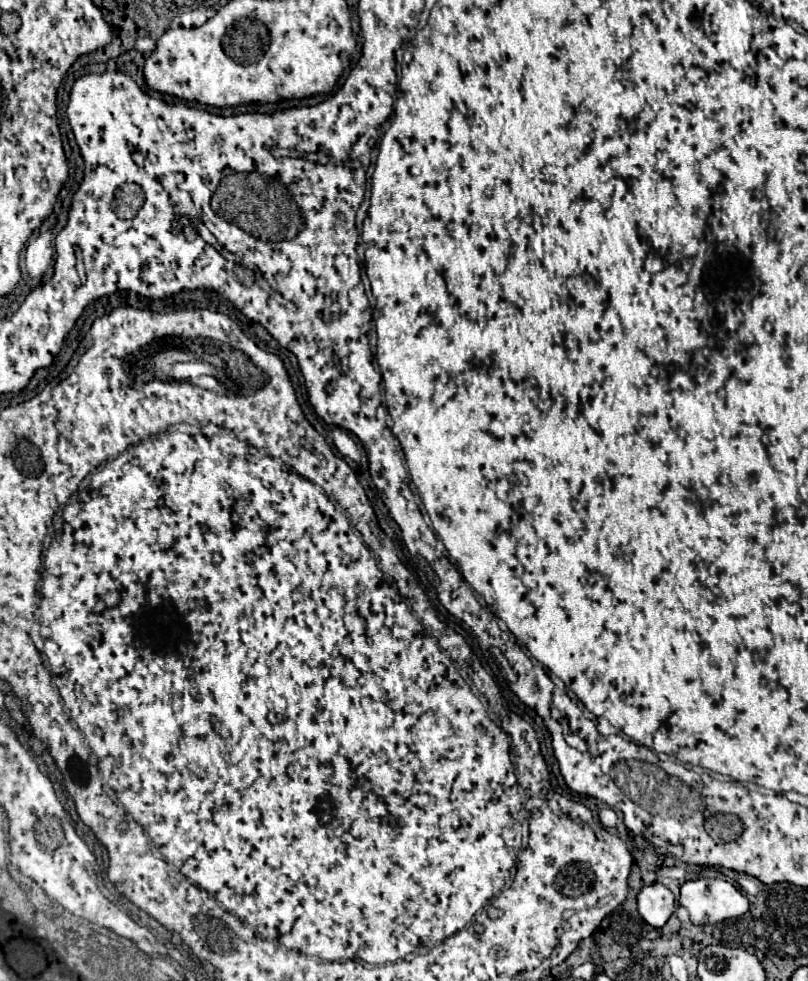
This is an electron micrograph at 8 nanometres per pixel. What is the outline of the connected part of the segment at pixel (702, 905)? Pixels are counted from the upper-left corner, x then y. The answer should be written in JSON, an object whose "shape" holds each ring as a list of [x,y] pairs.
{"shape":[[[721,878],[689,880],[681,886],[679,904],[689,910],[693,924],[717,924],[737,918],[749,910],[747,898]]]}

